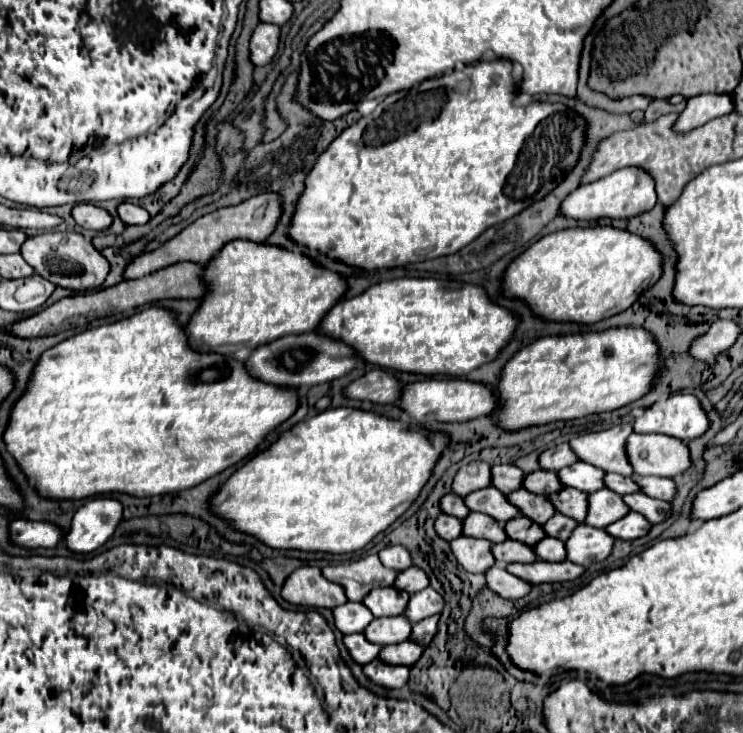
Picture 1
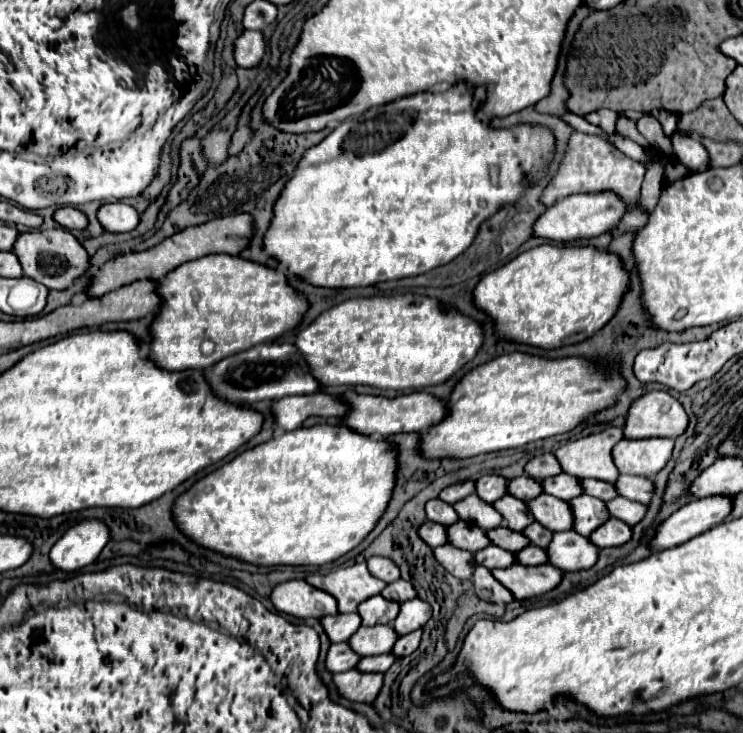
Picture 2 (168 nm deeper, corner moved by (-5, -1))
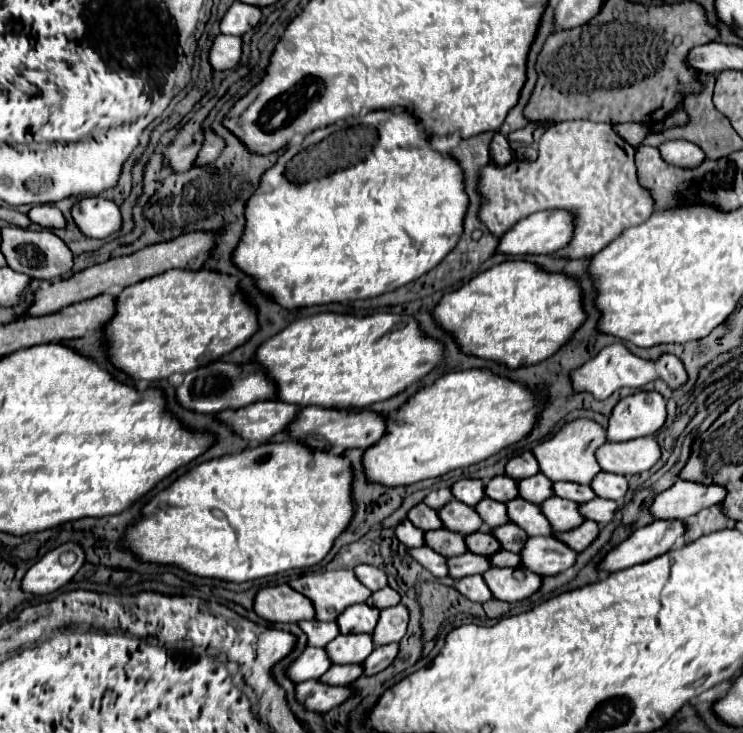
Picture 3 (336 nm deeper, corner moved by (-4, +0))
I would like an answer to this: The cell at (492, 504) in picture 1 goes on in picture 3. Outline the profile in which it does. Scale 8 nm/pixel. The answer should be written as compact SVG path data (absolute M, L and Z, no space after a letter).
M451 500L441 510L437 510L437 516L439 520L443 520L443 528L451 532L459 532L463 536L473 534L483 526L483 520L479 520L477 512L471 506L457 500Z

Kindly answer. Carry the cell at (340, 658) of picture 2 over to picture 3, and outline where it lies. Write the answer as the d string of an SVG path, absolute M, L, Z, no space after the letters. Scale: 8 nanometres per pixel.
M307 646L299 658L295 658L287 668L285 674L291 682L299 684L303 680L317 680L331 668L331 660L325 654L325 648L311 648Z

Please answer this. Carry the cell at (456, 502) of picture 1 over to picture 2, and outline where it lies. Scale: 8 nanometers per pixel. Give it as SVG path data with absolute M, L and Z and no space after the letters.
M438 497L430 499L426 503L426 515L430 521L442 523L442 525L452 525L460 519L460 517L456 517L456 509L452 505L448 505L446 501L440 501Z

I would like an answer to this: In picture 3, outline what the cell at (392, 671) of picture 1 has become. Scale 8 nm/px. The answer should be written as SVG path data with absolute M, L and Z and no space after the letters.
M307 680L295 686L295 698L301 702L307 710L325 714L333 706L347 700L351 690L347 686L327 686L317 680Z

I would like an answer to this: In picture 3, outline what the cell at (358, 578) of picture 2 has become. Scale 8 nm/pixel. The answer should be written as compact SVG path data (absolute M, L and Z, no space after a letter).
M327 570L319 574L305 574L289 580L289 586L299 590L315 604L315 620L333 622L345 608L361 604L371 596L353 574L353 570Z

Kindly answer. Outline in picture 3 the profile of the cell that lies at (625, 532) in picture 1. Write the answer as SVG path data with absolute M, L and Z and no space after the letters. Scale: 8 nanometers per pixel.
M585 520L579 528L573 528L571 532L563 532L563 534L551 532L551 534L557 536L559 540L563 540L563 544L567 544L571 550L581 552L595 540L595 536L599 534L599 526L595 522L591 522L591 520Z

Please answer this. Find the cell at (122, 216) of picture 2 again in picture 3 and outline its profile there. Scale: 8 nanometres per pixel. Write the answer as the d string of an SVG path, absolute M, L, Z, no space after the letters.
M87 196L71 208L75 226L87 238L107 238L121 228L119 206L101 196Z

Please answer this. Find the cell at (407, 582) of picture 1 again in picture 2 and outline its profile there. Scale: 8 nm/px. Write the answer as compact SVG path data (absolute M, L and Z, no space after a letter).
M398 579L394 583L390 583L384 591L382 591L384 597L388 597L390 601L398 601L398 603L404 603L408 599L414 599L416 597L416 587L410 583L410 581L404 581L404 579Z

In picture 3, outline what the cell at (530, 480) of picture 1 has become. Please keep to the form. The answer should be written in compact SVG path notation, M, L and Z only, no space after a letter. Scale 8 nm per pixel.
M495 476L485 486L485 496L497 502L509 502L517 498L517 482L511 480L509 476Z

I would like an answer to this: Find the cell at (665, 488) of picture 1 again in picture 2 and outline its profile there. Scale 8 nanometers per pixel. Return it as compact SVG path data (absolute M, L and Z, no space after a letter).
M620 475L616 481L616 489L622 497L638 501L648 505L654 497L654 483L646 477L632 477L632 475Z

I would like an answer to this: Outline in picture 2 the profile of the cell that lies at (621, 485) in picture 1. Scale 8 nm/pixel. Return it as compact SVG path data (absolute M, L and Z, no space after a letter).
M582 481L582 487L584 487L584 493L592 495L592 497L598 497L602 501L610 501L614 497L618 497L616 493L616 485L614 483L608 483L608 481Z

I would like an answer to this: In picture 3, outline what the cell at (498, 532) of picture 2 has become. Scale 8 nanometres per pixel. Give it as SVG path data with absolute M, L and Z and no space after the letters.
M475 532L467 536L467 550L479 556L491 556L499 550L499 542L489 532Z

